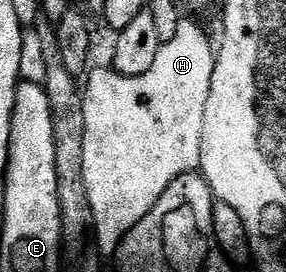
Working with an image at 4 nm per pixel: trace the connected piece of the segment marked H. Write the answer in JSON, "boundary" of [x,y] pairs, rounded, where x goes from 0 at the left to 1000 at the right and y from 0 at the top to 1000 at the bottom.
{"boundary":[[[643,63],[615,107],[615,136],[601,151],[566,162],[566,176],[545,195],[545,224],[531,224],[531,254],[500,276],[416,276],[399,287],[399,349],[311,349],[290,346],[294,371],[294,680],[308,680],[308,739],[322,739],[322,783],[329,787],[329,857],[343,919],[360,941],[409,926],[427,904],[427,879],[462,838],[500,805],[559,739],[573,695],[661,629],[692,629],[706,610],[706,493],[713,489],[713,386],[727,386],[727,342],[741,327],[741,268],[748,265],[748,224],[755,213],[752,162],[734,162],[720,114],[692,85],[675,85],[664,63]]]}

